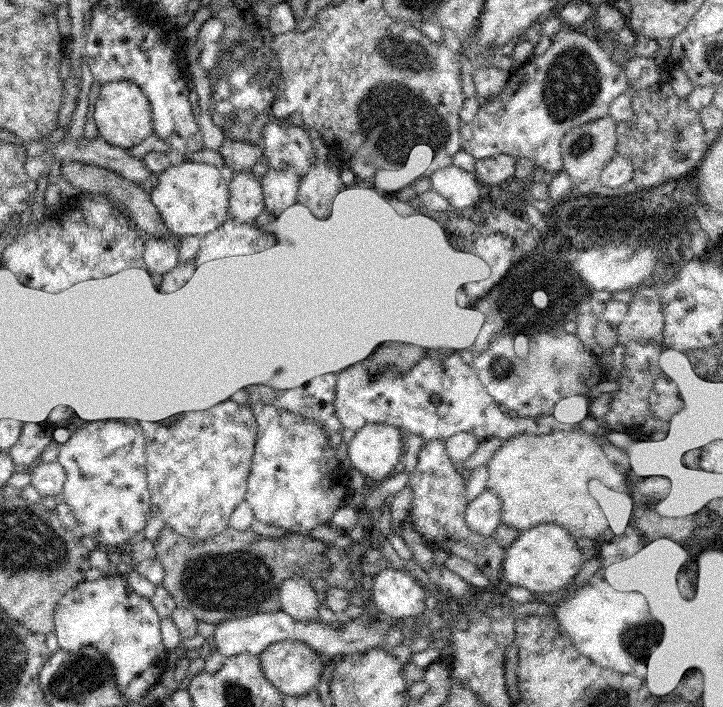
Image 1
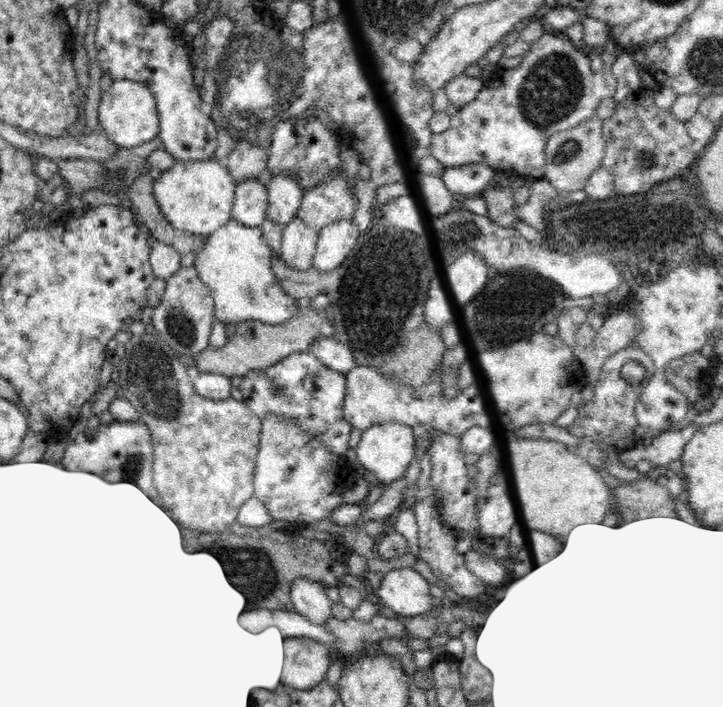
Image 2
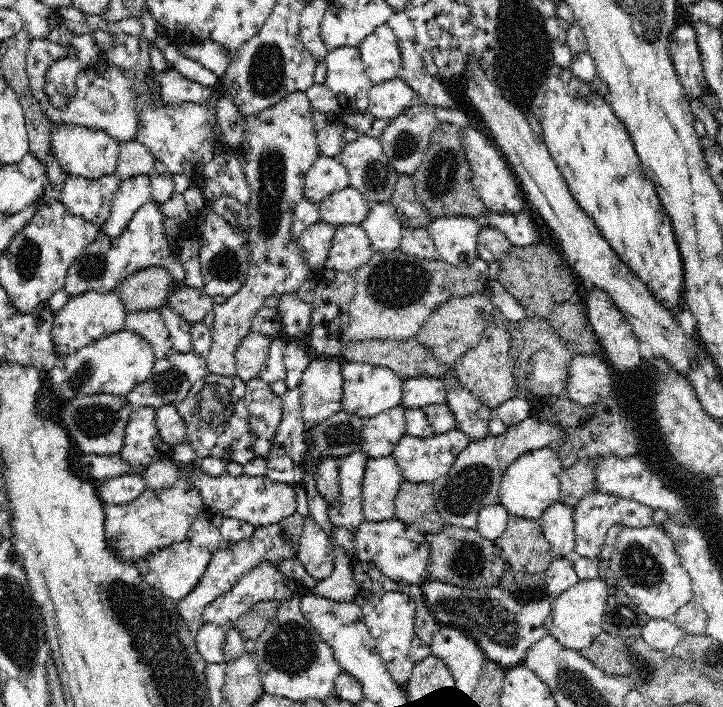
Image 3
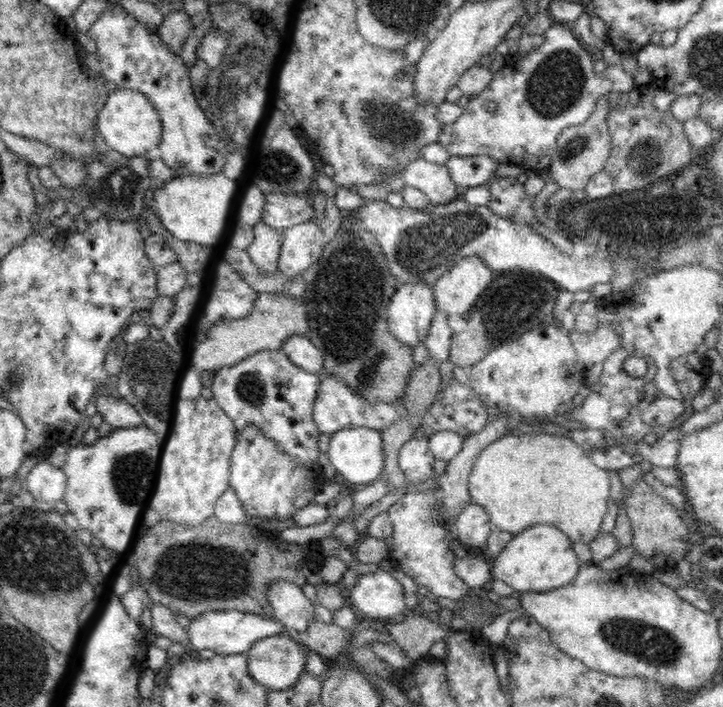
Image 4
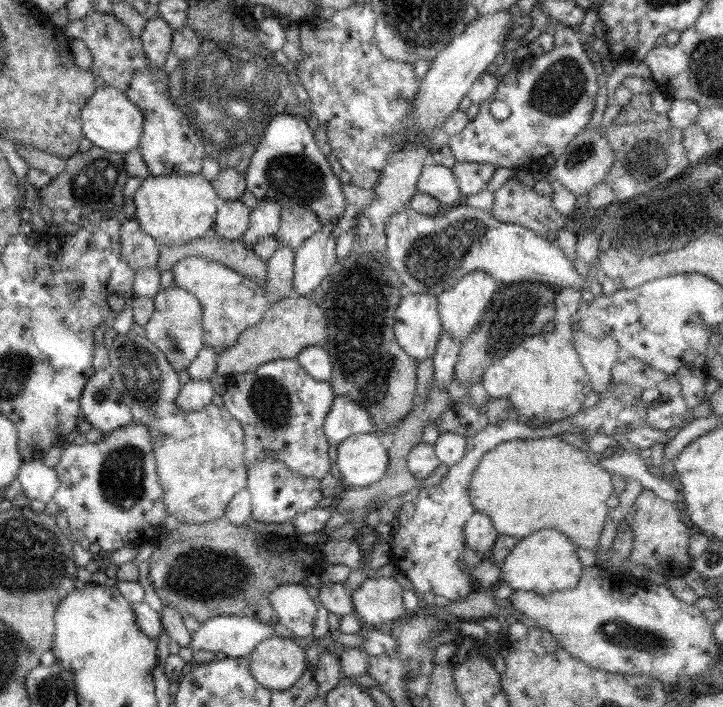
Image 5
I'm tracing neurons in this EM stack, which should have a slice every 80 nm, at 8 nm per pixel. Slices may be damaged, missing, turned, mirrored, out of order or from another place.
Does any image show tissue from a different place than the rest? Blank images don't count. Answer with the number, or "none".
3

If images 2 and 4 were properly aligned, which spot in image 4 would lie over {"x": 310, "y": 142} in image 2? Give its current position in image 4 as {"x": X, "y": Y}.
{"x": 274, "y": 140}

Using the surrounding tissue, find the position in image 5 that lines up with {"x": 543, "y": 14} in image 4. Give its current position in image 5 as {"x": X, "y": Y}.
{"x": 551, "y": 17}

